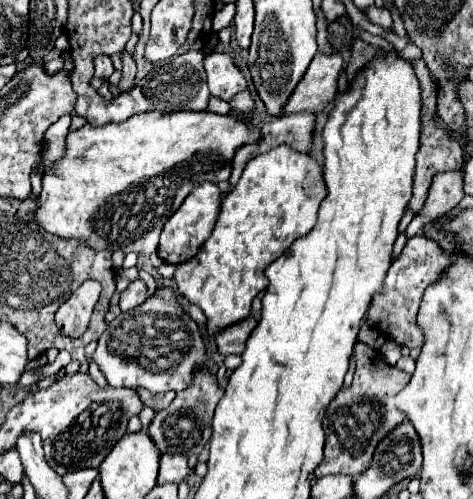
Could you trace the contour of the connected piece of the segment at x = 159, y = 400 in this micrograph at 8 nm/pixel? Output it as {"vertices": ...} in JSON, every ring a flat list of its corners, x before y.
{"vertices":[[165,392,165,394,157,396,155,400,153,400,153,396,149,394,149,396,145,396,145,404,147,404,147,406,151,406,151,408,155,408,155,410,161,410,161,408,169,406,173,398,175,398,175,392]]}

